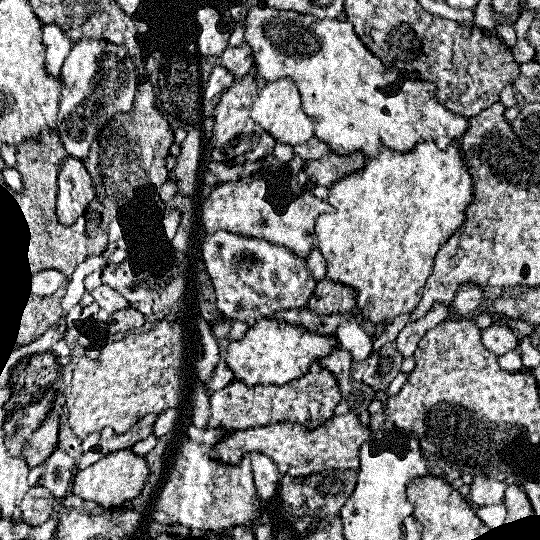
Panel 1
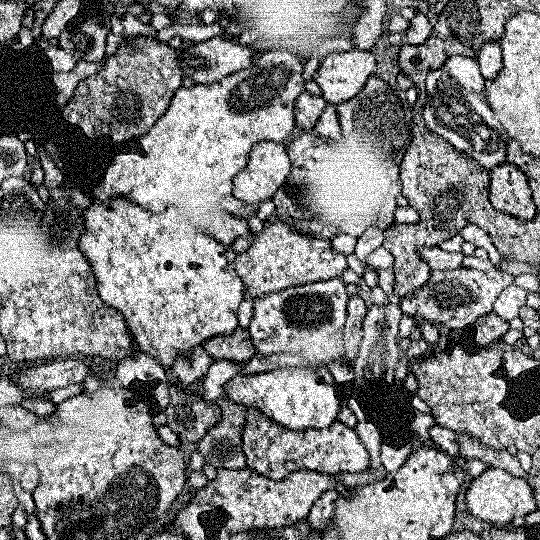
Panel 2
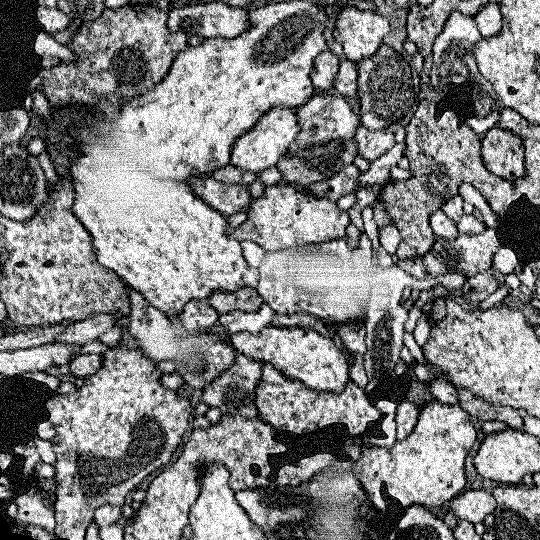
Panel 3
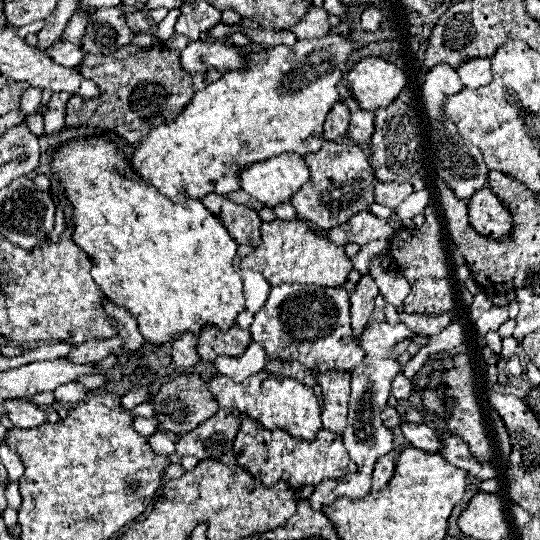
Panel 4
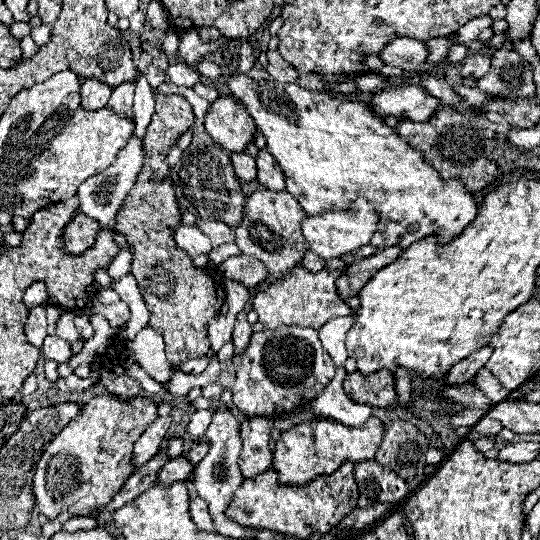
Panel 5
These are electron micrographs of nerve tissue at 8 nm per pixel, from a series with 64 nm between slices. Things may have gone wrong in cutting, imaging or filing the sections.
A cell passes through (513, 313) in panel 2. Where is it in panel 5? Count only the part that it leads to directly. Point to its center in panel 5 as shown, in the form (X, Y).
(66, 330)

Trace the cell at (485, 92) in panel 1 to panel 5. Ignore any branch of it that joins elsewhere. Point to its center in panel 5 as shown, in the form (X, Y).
(474, 148)

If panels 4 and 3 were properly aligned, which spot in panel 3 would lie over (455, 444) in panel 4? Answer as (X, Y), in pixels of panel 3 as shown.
(459, 389)

